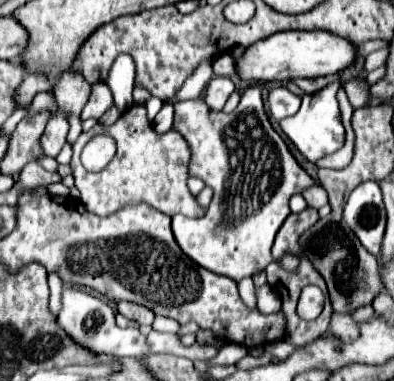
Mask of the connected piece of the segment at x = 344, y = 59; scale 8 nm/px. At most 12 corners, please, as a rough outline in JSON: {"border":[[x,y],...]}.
{"border":[[323,30],[277,32],[235,60],[245,82],[337,74],[355,46]]}

